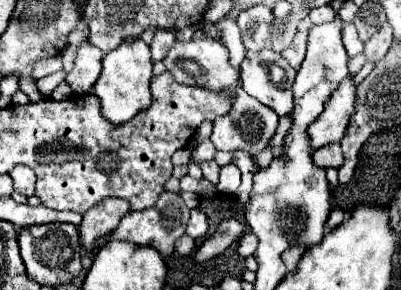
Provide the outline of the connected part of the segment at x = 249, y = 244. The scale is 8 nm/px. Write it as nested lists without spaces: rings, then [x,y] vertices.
[[[245,233],[241,239],[239,239],[239,253],[243,255],[243,257],[249,257],[249,255],[253,255],[255,253],[255,249],[257,249],[257,237],[253,235],[253,233]]]

